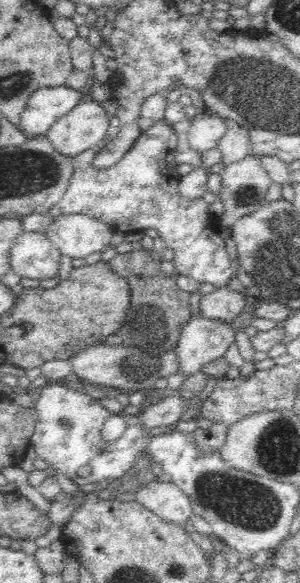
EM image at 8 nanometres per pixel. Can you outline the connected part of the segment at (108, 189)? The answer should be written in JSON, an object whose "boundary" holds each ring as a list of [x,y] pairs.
{"boundary":[[[165,119],[142,131],[136,139],[136,143],[124,154],[121,161],[117,162],[110,169],[95,169],[94,157],[101,146],[94,146],[73,158],[73,175],[68,189],[60,198],[60,201],[53,205],[48,213],[52,216],[80,214],[96,218],[98,221],[111,225],[116,232],[124,233],[138,232],[145,229],[156,229],[160,238],[166,243],[168,249],[174,251],[172,263],[176,273],[187,275],[198,281],[198,283],[210,283],[215,288],[226,287],[228,281],[234,274],[230,268],[230,257],[225,250],[224,239],[218,234],[219,210],[211,207],[203,198],[188,200],[180,195],[178,184],[178,163],[175,161],[174,151],[176,142],[173,138],[171,123]]]}

